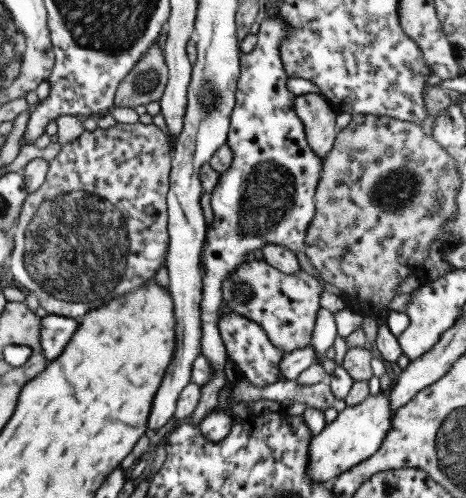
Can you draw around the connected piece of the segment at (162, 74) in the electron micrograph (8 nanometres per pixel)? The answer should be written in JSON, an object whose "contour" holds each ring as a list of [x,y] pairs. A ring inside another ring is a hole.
{"contour":[[[156,38],[156,42],[148,48],[148,54],[120,82],[113,106],[135,109],[136,106],[159,101],[168,79],[169,68]]]}

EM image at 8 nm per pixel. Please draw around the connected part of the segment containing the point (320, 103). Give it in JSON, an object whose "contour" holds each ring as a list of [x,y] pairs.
{"contour":[[[308,93],[294,97],[294,112],[306,130],[306,140],[316,156],[325,157],[337,135],[337,112],[326,97]]]}

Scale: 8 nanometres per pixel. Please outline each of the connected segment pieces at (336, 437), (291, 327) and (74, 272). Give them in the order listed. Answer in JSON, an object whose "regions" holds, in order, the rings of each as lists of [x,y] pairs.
{"regions":[[[[385,392],[369,394],[359,404],[347,406],[338,416],[329,422],[323,430],[310,440],[311,462],[306,475],[312,481],[329,482],[344,471],[352,469],[364,460],[371,458],[380,448],[388,430],[392,428],[392,418],[395,412],[390,407],[391,399]]],[[[254,257],[244,259],[224,278],[221,288],[224,302],[231,310],[240,316],[246,316],[248,321],[256,322],[264,330],[270,343],[282,353],[304,349],[311,343],[316,314],[322,308],[322,292],[322,283],[303,269],[286,274]]],[[[117,123],[113,128],[102,130],[99,127],[93,131],[84,131],[74,142],[64,144],[60,153],[49,162],[50,166],[46,180],[40,188],[30,193],[22,208],[20,208],[19,220],[16,222],[11,236],[13,237],[14,248],[10,253],[7,269],[12,271],[15,282],[26,292],[34,292],[42,306],[50,314],[72,317],[77,320],[84,318],[89,310],[96,310],[100,306],[106,306],[114,296],[123,296],[144,286],[150,282],[160,266],[166,262],[168,254],[168,233],[167,222],[167,194],[169,191],[169,172],[171,171],[170,147],[168,147],[167,136],[158,126],[154,124],[124,124]]]]}

